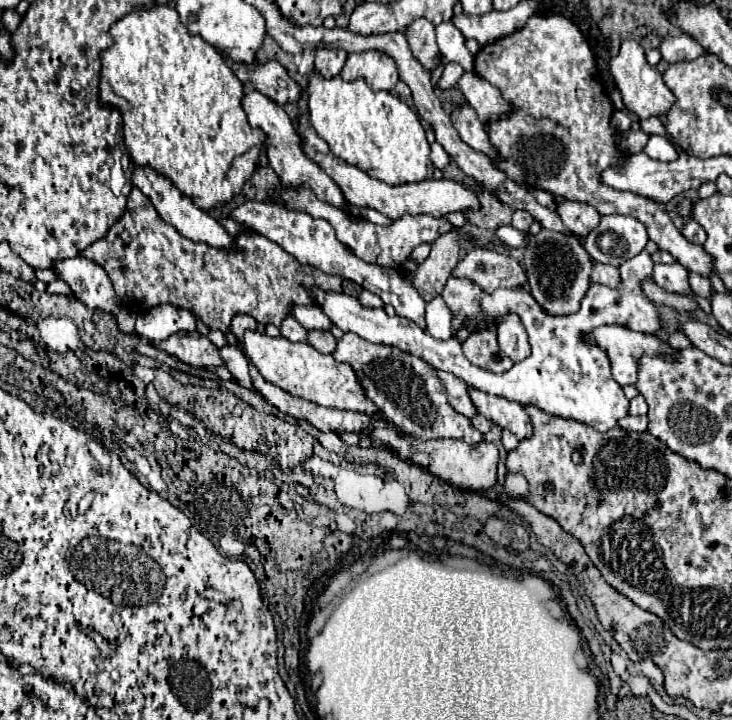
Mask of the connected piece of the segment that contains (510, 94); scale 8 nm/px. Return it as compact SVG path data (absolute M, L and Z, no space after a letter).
M533 16L525 28L483 46L475 56L475 72L489 80L495 88L501 90L501 94L511 102L513 112L509 118L503 118L499 122L489 124L489 140L491 144L505 156L505 164L495 164L501 168L511 180L523 186L537 186L543 190L549 190L553 196L565 196L569 200L585 202L597 208L599 214L623 214L637 218L641 224L645 224L649 238L659 246L659 250L665 250L673 254L679 264L683 264L689 272L697 272L705 278L709 278L713 268L711 254L701 246L689 242L673 224L669 214L651 198L637 196L633 192L617 192L613 188L605 188L601 184L601 168L605 164L613 164L617 156L621 156L619 150L619 136L617 130L611 128L609 120L613 114L613 104L603 90L603 84L599 80L593 52L589 44L585 42L579 28L565 16Z

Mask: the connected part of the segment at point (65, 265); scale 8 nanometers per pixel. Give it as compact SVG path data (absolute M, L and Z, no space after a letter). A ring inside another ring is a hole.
M75 256L69 260L59 260L53 270L71 286L73 294L85 306L99 308L109 314L117 314L121 310L121 300L115 294L107 272L97 262Z

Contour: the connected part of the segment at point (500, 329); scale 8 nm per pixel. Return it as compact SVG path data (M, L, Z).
M509 314L497 326L497 338L501 352L507 354L513 362L521 362L529 356L529 342L525 336L525 328L521 328L521 320L517 320L517 316Z

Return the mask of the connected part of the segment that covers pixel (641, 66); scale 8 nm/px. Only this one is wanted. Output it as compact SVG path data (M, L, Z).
M625 40L621 44L621 50L619 50L619 54L615 58L611 58L609 68L611 68L611 74L615 78L617 88L623 94L625 108L629 112L637 114L639 120L645 120L649 116L663 116L673 106L673 102L675 102L673 92L665 86L665 82L661 78L661 72L655 66L647 64L645 52L643 52L643 48L635 40Z

